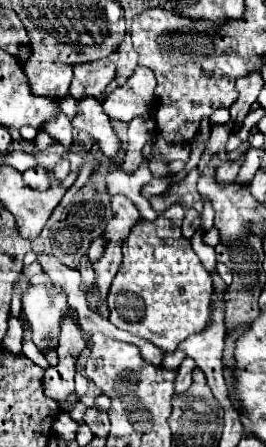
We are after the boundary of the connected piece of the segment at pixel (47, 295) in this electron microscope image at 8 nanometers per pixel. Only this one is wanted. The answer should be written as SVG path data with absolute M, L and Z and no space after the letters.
M32 285L30 291L22 295L22 307L32 325L32 341L38 345L38 349L44 353L46 347L58 347L60 319L68 315L64 291L58 285L52 289Z

